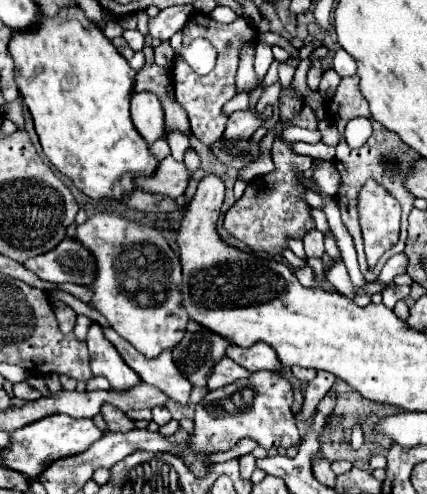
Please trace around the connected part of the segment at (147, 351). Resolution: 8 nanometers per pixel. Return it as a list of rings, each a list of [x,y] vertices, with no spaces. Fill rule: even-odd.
[[[96,214],[76,230],[80,240],[98,260],[98,278],[92,284],[96,310],[146,358],[180,344],[188,314],[180,308],[180,258],[170,250],[164,236],[140,222],[128,222],[114,214]]]

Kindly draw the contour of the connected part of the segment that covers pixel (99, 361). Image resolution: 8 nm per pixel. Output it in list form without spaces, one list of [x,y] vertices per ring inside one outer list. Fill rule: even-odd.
[[[92,322],[86,334],[86,344],[90,348],[90,366],[94,376],[108,378],[112,390],[130,388],[132,384],[140,382],[136,372],[132,372],[132,368],[120,358],[118,350],[112,348],[112,342],[104,336],[98,322]]]

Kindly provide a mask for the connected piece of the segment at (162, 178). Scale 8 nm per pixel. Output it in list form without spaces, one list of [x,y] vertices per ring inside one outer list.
[[[168,156],[160,162],[160,166],[152,174],[152,178],[150,176],[140,178],[140,180],[136,180],[136,186],[144,192],[178,198],[180,194],[186,192],[190,178],[192,178],[190,170],[184,166],[184,162],[178,162],[172,156]]]

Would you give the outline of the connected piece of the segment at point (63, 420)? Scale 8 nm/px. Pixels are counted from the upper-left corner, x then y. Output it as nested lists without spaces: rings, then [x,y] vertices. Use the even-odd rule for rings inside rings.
[[[50,416],[50,420],[38,420],[12,434],[12,446],[4,454],[4,464],[28,478],[38,478],[52,462],[86,452],[96,440],[102,438],[102,430],[92,420],[72,420],[70,416]]]

